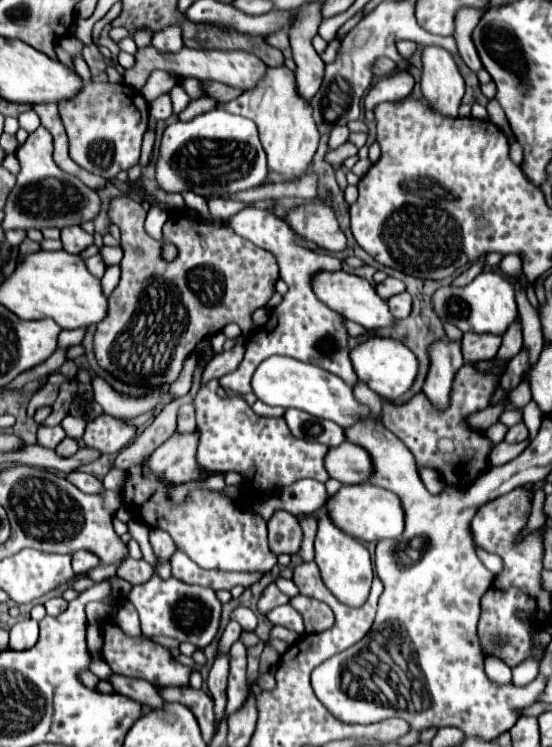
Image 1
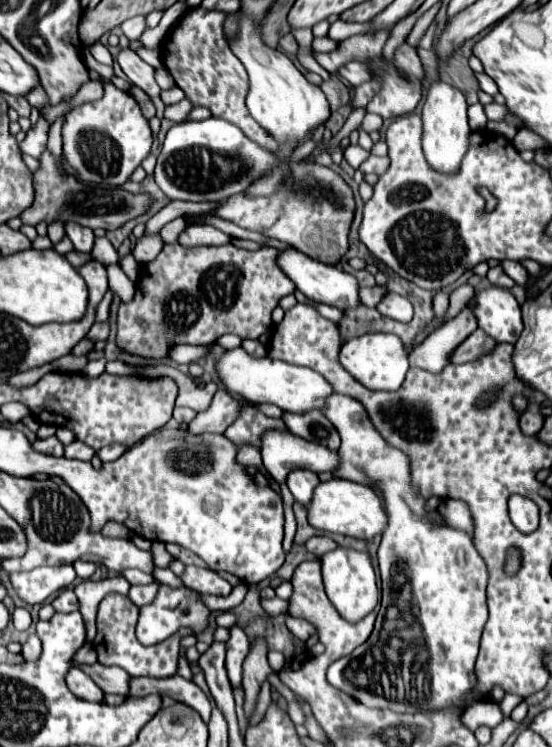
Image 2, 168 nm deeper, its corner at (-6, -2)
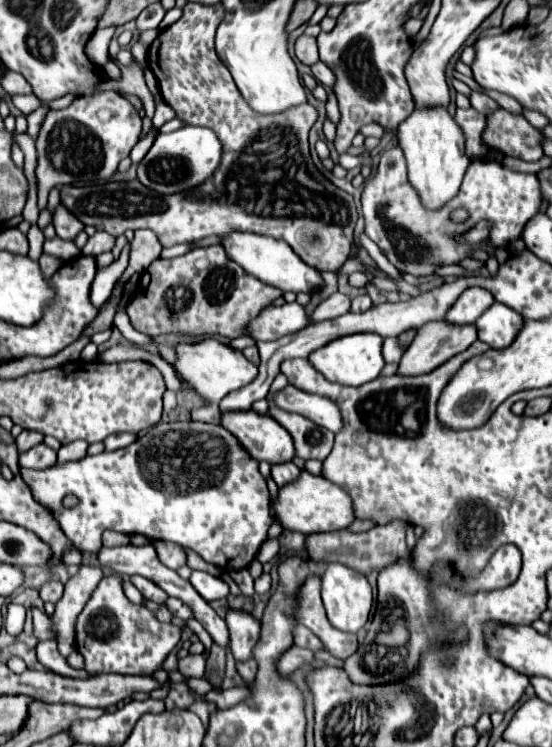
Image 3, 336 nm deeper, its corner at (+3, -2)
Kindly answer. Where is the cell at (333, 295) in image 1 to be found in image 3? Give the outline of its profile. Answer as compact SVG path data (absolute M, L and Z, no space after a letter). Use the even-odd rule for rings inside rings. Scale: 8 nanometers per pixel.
M232 232L224 236L222 246L226 248L228 256L232 256L232 260L238 262L246 272L256 276L264 284L272 284L274 288L280 288L282 292L312 294L324 286L324 278L318 270L304 264L288 244L278 242L274 238L260 236L260 234L248 234L248 232Z

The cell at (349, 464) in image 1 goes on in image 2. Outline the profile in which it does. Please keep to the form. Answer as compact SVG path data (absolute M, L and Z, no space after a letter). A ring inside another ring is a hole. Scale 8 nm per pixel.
M267 430L261 436L261 458L277 482L283 482L295 468L331 472L339 462L337 452L329 452L329 448L295 436L289 430Z

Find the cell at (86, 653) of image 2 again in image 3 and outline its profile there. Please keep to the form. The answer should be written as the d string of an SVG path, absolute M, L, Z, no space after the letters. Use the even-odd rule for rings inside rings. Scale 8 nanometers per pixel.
M80 566L80 572L66 582L64 596L56 604L56 610L54 610L56 632L58 632L58 650L62 652L62 656L70 656L74 650L76 616L84 608L86 600L90 598L92 590L100 582L100 578L102 578L100 568Z

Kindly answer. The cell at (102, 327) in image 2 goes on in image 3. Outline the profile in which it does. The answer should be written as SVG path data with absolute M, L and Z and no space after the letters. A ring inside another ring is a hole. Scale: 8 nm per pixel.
M136 230L132 240L132 252L130 252L130 264L116 282L118 286L124 286L134 272L144 272L152 260L156 260L162 252L160 240L156 240L156 234L152 230Z

